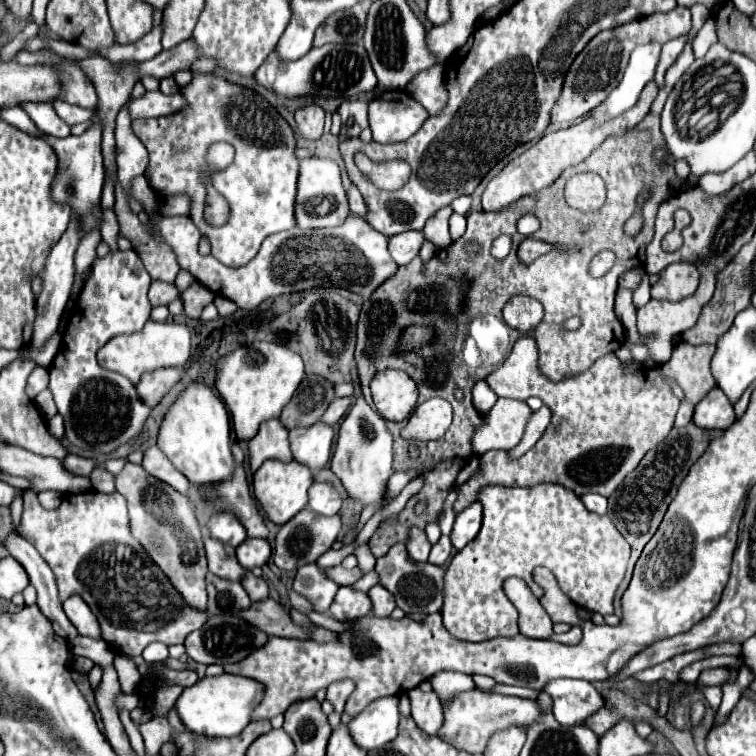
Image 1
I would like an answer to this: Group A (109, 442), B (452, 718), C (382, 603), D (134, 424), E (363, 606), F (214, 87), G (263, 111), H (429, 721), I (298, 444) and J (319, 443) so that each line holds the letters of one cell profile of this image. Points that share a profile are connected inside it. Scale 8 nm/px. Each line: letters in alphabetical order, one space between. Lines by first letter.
A D
B
C
E
F G
H
I J

